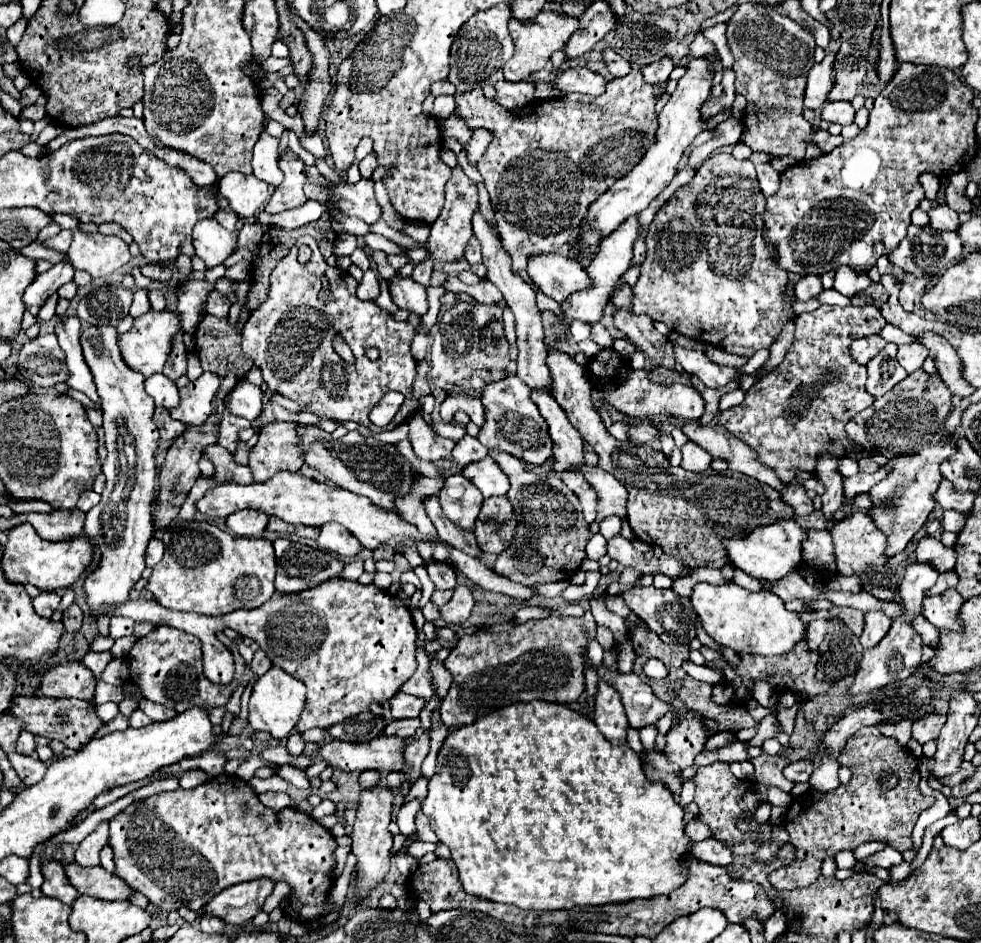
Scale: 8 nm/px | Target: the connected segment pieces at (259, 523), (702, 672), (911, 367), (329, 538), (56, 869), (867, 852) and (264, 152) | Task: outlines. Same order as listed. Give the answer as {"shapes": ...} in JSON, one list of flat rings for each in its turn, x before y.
{"shapes":[[[238,511,228,515,226,527,242,537,256,537,266,529,268,517,260,515,260,511]],[[692,661,684,663,684,671,686,671,690,677,694,677,694,679,698,679,698,681,704,681,704,683,710,683,710,685,718,685,718,683,724,679,724,675,722,675,718,669,700,667,700,665,694,665]],[[910,343,910,345,898,347,898,361,908,373,914,373,916,369,920,369,926,357,928,357,928,349,922,343]],[[328,523,328,527,322,527,316,543,320,549,344,557,356,557,362,551,360,543,356,543,356,539,352,539,352,535,348,535,348,529,340,527,340,523]],[[58,861,42,863,42,875,44,875,44,883,42,883,40,891,46,897,56,897,66,905,74,903,74,899,78,897,78,891,68,883,62,863,58,863]],[[864,843,864,845,860,845,860,847,854,851,854,857,856,857,856,861,862,861,862,859,870,857,872,853,884,849,884,847,886,847,884,843]],[[262,133,258,143,254,145,254,177,278,187,282,183,282,171,278,167,278,139,270,137,268,133]]]}

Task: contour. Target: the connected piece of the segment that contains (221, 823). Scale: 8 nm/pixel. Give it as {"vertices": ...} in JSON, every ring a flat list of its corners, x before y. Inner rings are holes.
{"vertices":[[220,775,190,791,178,787,176,791,154,795,144,801,144,807,156,813,162,823,130,823,134,817,132,813,124,811,110,821,108,845,114,851,116,875,124,879,134,891,140,891,158,909,174,911,186,907,192,911,200,911,200,907,204,907,208,899,212,899,226,887,254,879,270,879,274,883,284,881,290,885,292,891,282,911,294,921,308,923,334,909,330,891,334,885,332,871,336,867,336,841,330,831,318,825,310,815,296,809,282,809,278,823,278,815,272,809,264,807,250,785,236,779,236,775],[242,803,246,803,248,813,240,811]]}

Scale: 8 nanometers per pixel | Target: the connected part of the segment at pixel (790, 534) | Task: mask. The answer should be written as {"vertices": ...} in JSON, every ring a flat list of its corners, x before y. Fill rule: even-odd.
{"vertices":[[784,521,784,523,772,523,768,527,758,527,754,529,748,537,744,539,728,539,724,541,732,563,748,573,754,579,782,579,790,571,800,569,802,565,802,541,806,539,806,531,798,527,796,521]]}

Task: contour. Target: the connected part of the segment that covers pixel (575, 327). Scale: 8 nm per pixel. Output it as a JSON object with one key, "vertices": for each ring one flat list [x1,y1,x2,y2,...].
{"vertices":[[574,321,570,331,572,331,572,339,574,339,574,341,584,341,584,339,590,339,590,325,588,325,588,323]]}

